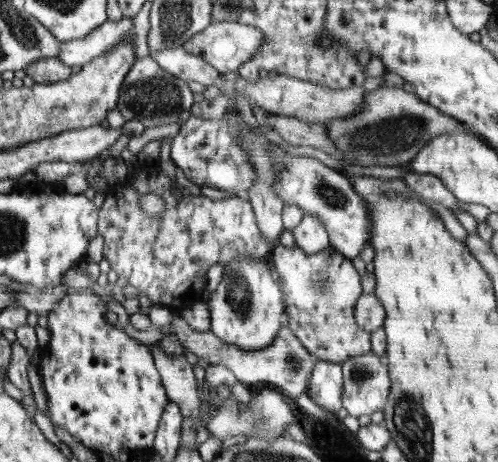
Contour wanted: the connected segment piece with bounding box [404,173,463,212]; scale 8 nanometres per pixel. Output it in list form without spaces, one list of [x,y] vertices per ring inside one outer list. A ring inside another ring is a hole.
[[[407,173],[404,176],[404,184],[418,195],[422,195],[424,198],[432,200],[432,202],[440,202],[450,210],[460,212],[463,210],[459,206],[457,198],[446,188],[446,184],[438,176],[424,173]]]

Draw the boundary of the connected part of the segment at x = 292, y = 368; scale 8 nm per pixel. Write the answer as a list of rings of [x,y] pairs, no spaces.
[[[179,318],[170,324],[169,329],[170,332],[166,332],[166,334],[178,337],[178,341],[185,348],[186,355],[192,356],[195,354],[198,358],[208,360],[210,365],[226,366],[237,380],[247,383],[248,386],[257,382],[265,382],[274,388],[280,387],[282,394],[288,395],[292,399],[300,397],[302,392],[308,390],[310,375],[320,362],[304,348],[304,345],[296,338],[296,335],[287,324],[282,325],[282,330],[274,339],[274,343],[254,351],[242,350],[236,345],[228,344],[214,335],[212,331],[198,332]]]

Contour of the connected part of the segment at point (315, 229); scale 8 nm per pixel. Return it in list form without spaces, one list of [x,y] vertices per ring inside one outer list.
[[[305,214],[292,233],[296,239],[295,244],[308,254],[318,253],[329,245],[329,235],[322,220],[313,214]]]

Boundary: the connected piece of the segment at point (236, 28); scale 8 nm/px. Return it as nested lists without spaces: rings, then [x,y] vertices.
[[[211,20],[202,32],[194,34],[188,42],[182,44],[182,47],[194,55],[204,57],[220,74],[223,74],[234,72],[241,68],[242,64],[253,59],[258,54],[258,50],[262,48],[264,40],[266,40],[266,35],[261,28],[238,22],[226,22],[226,20],[222,20],[222,22]]]

